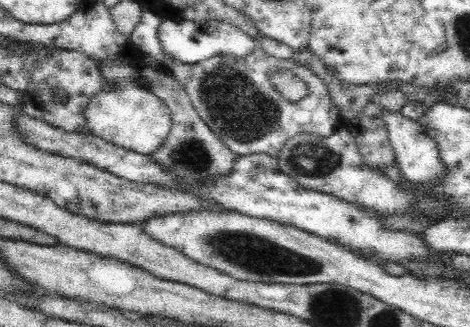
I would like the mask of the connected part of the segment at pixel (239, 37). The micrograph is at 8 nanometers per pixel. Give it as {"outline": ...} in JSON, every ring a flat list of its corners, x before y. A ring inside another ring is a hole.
{"outline":[[163,17,157,28,157,39,161,50,167,56,177,59,183,64,197,64,201,60,207,60,211,56,246,56,253,48,260,48,260,44,247,36,240,28,225,22,224,20,193,21,187,19,171,20]]}

